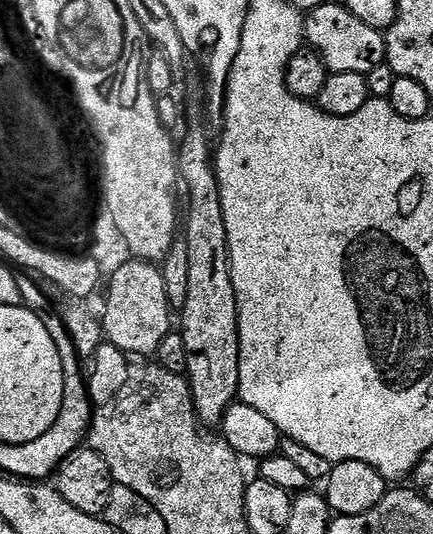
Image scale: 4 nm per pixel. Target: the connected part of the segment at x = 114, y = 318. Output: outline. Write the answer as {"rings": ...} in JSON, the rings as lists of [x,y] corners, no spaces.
{"rings":[[[131,257],[126,265],[109,276],[105,291],[106,312],[100,315],[105,342],[129,357],[153,356],[161,342],[172,332],[172,308],[161,270],[153,262]]]}

